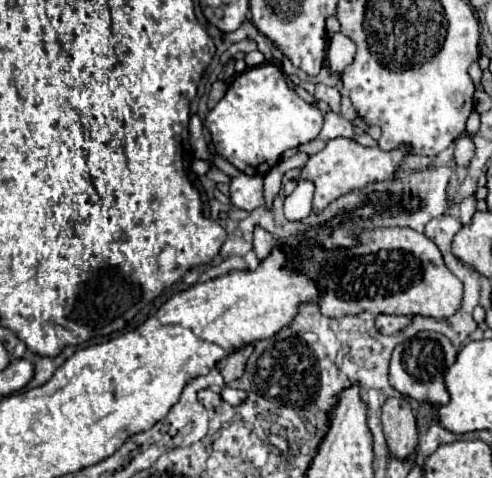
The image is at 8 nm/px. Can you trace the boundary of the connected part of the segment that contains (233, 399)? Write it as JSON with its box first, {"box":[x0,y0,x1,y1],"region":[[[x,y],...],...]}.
{"box":[222,387,246,405],"region":[[[224,387],[222,389],[222,399],[230,405],[240,405],[246,401],[246,393],[242,389],[236,389],[236,387]]]}

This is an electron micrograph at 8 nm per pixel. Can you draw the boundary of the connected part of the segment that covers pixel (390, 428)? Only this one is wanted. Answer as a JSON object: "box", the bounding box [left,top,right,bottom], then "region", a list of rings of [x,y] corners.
{"box":[382,399,418,459],"region":[[[388,399],[382,407],[382,429],[392,457],[408,459],[418,447],[416,419],[406,399]]]}

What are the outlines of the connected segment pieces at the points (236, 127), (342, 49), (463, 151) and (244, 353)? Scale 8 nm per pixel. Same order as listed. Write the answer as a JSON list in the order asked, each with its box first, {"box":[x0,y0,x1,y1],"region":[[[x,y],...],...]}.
[{"box":[204,63,322,175],"region":[[[262,63],[240,73],[204,121],[216,151],[246,175],[266,175],[284,151],[316,139],[322,129],[320,123],[320,109],[300,99],[288,87],[284,73],[272,63]]]},{"box":[328,33,356,75],"region":[[[342,33],[332,35],[328,47],[328,67],[340,75],[354,61],[354,53],[356,53],[356,45],[352,39],[348,39]]]},{"box":[454,137,474,167],"region":[[[458,137],[454,141],[454,161],[460,167],[468,167],[470,159],[474,157],[474,143],[470,137]]]},{"box":[220,347,252,383],"region":[[[242,347],[242,349],[230,353],[228,357],[224,357],[224,359],[220,361],[222,375],[224,375],[224,381],[226,381],[226,383],[232,383],[232,381],[236,381],[236,379],[242,377],[250,353],[252,353],[252,347]]]}]

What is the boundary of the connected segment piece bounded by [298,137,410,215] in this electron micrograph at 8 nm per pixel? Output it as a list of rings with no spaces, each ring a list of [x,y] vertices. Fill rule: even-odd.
[[[336,137],[326,143],[326,147],[312,155],[306,165],[300,171],[300,179],[312,181],[316,191],[314,191],[314,201],[312,201],[312,211],[318,215],[322,213],[334,199],[354,191],[354,189],[364,189],[366,185],[388,181],[396,177],[396,171],[402,167],[404,157],[410,153],[408,145],[400,145],[392,151],[382,151],[380,147],[364,147],[356,143],[354,139],[348,137]]]

